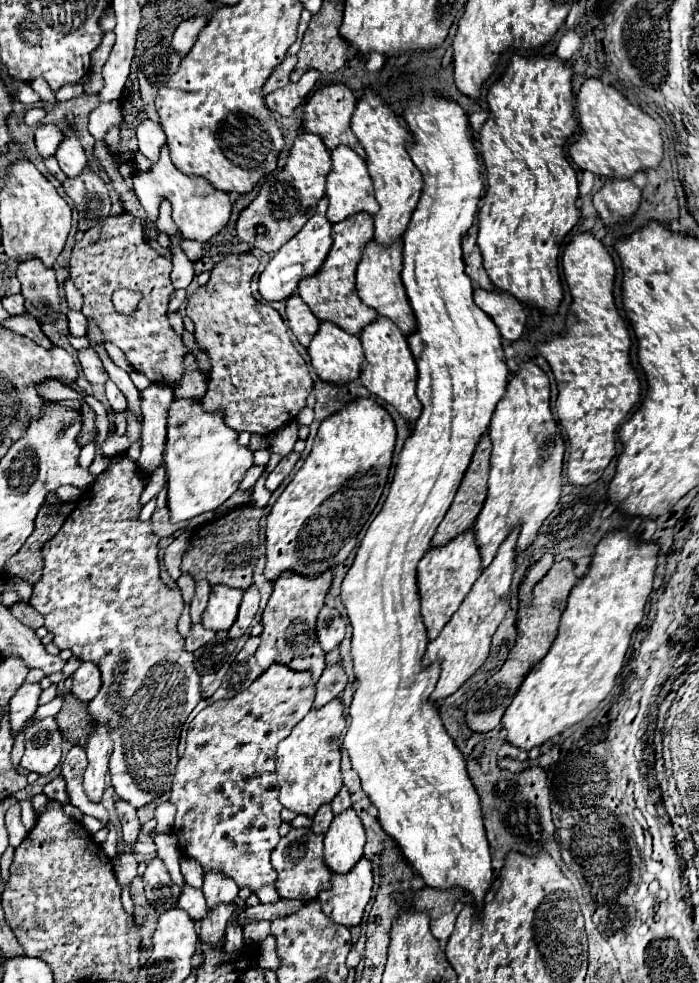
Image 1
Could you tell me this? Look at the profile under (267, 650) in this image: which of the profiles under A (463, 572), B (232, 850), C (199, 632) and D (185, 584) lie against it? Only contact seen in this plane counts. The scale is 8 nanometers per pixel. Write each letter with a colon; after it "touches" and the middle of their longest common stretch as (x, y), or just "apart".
A: apart
B: touches (292, 668)
C: apart
D: apart

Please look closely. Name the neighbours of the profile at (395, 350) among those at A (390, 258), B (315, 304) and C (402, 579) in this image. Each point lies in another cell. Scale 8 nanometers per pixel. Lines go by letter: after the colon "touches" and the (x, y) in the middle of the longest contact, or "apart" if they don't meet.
A: touches (395, 324)
B: touches (367, 324)
C: touches (417, 379)

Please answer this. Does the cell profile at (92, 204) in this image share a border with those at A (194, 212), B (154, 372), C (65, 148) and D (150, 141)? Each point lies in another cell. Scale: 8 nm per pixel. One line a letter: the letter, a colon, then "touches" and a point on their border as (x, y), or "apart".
A: apart
B: touches (96, 224)
C: touches (79, 173)
D: apart

